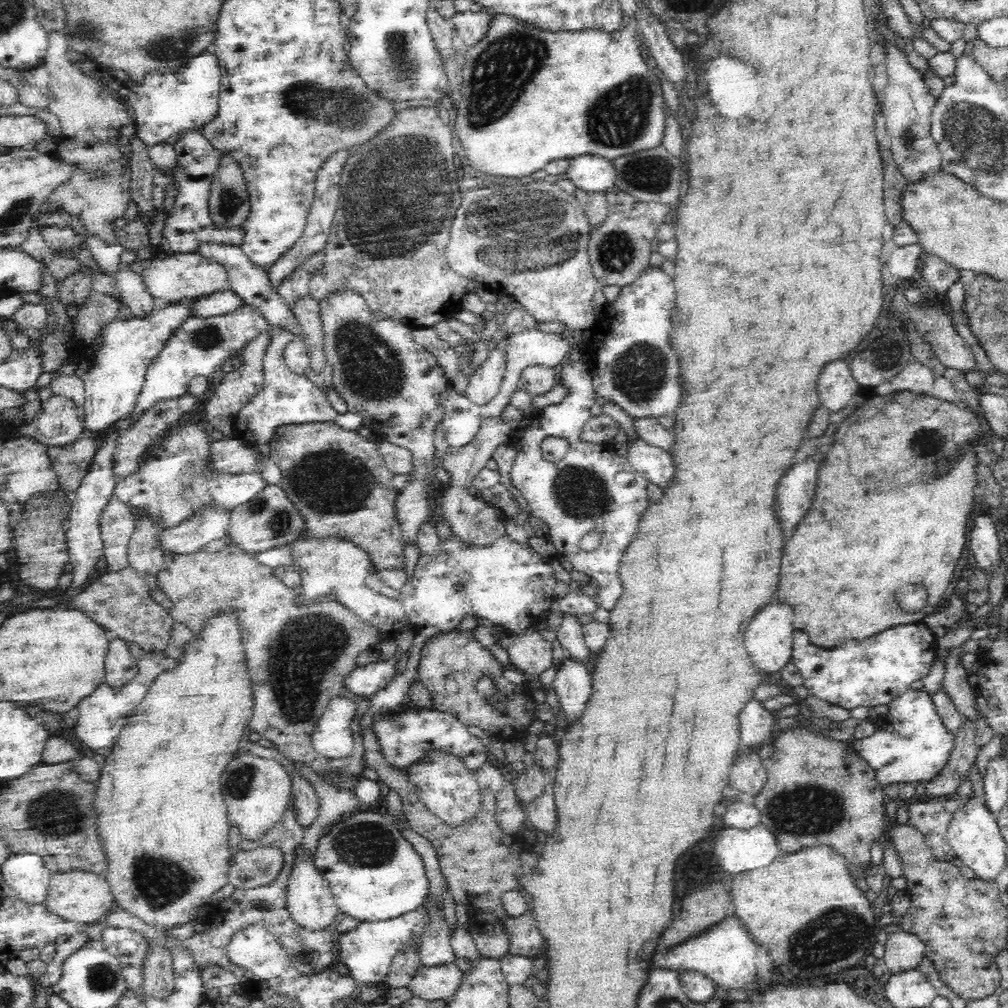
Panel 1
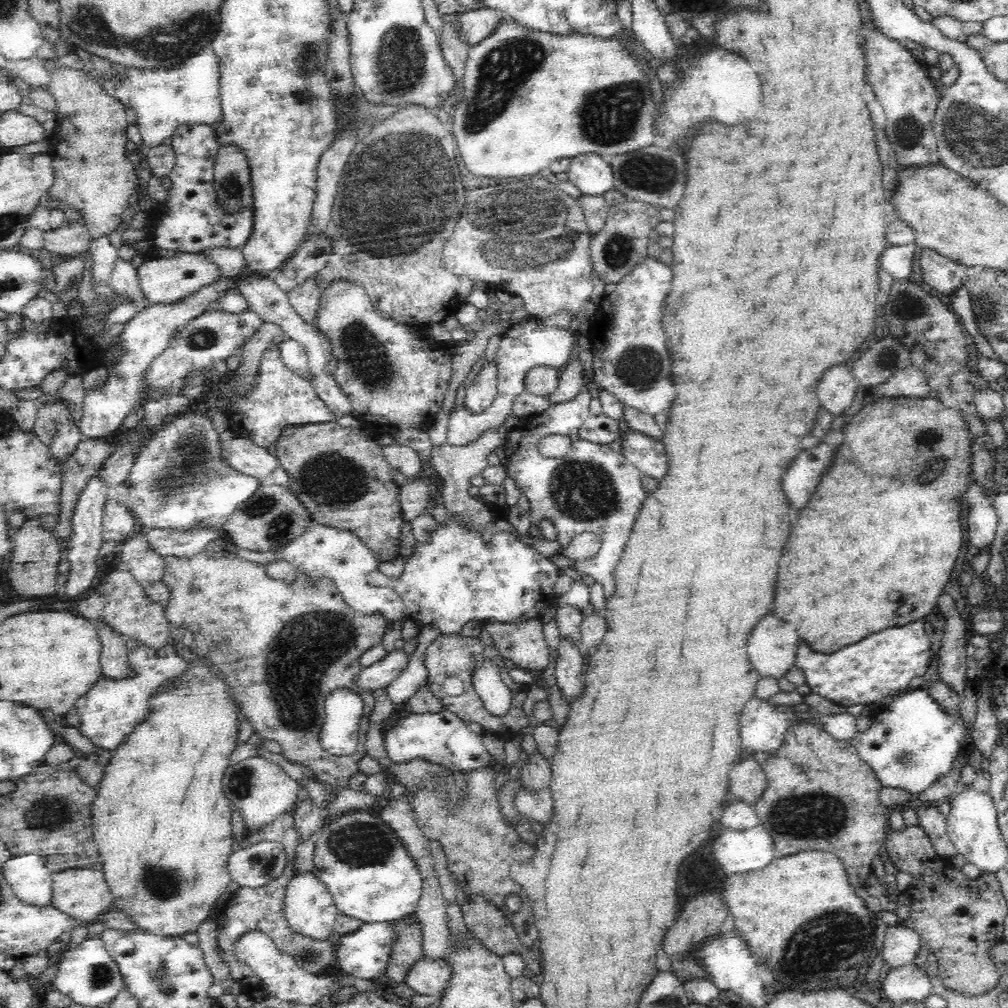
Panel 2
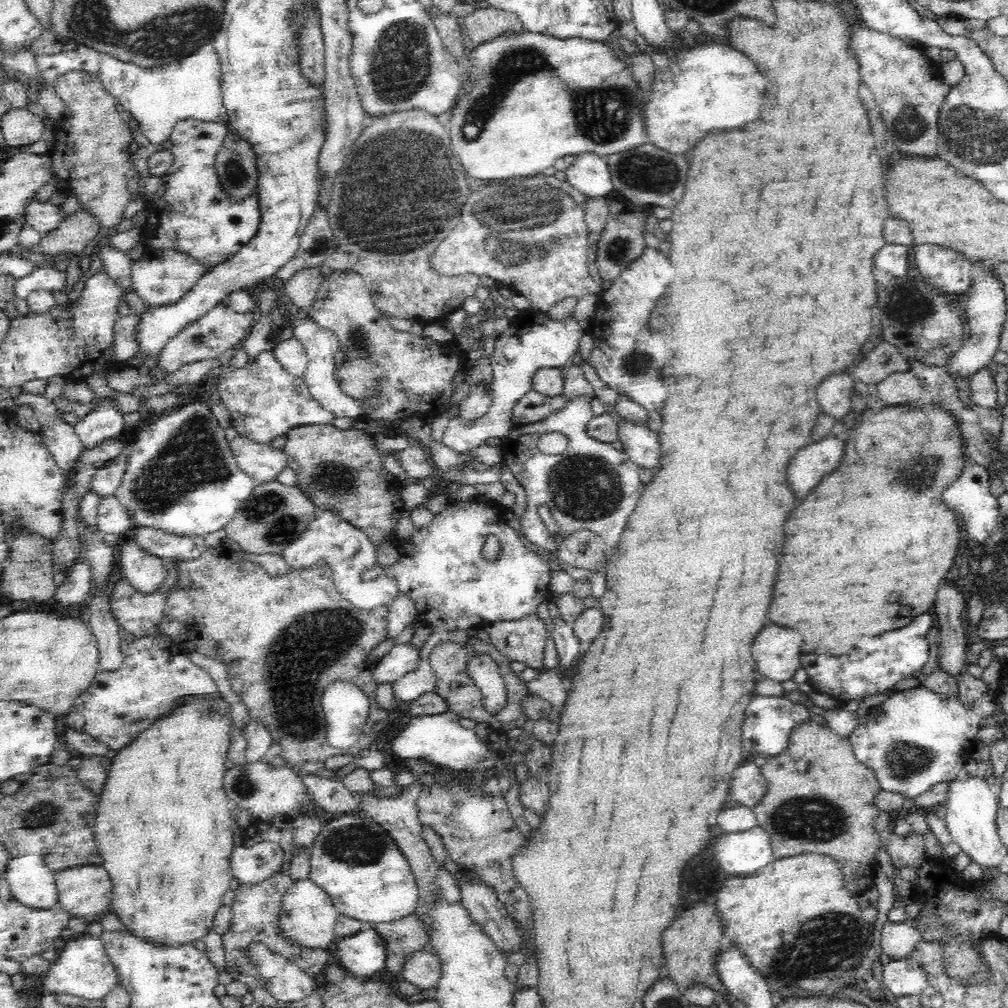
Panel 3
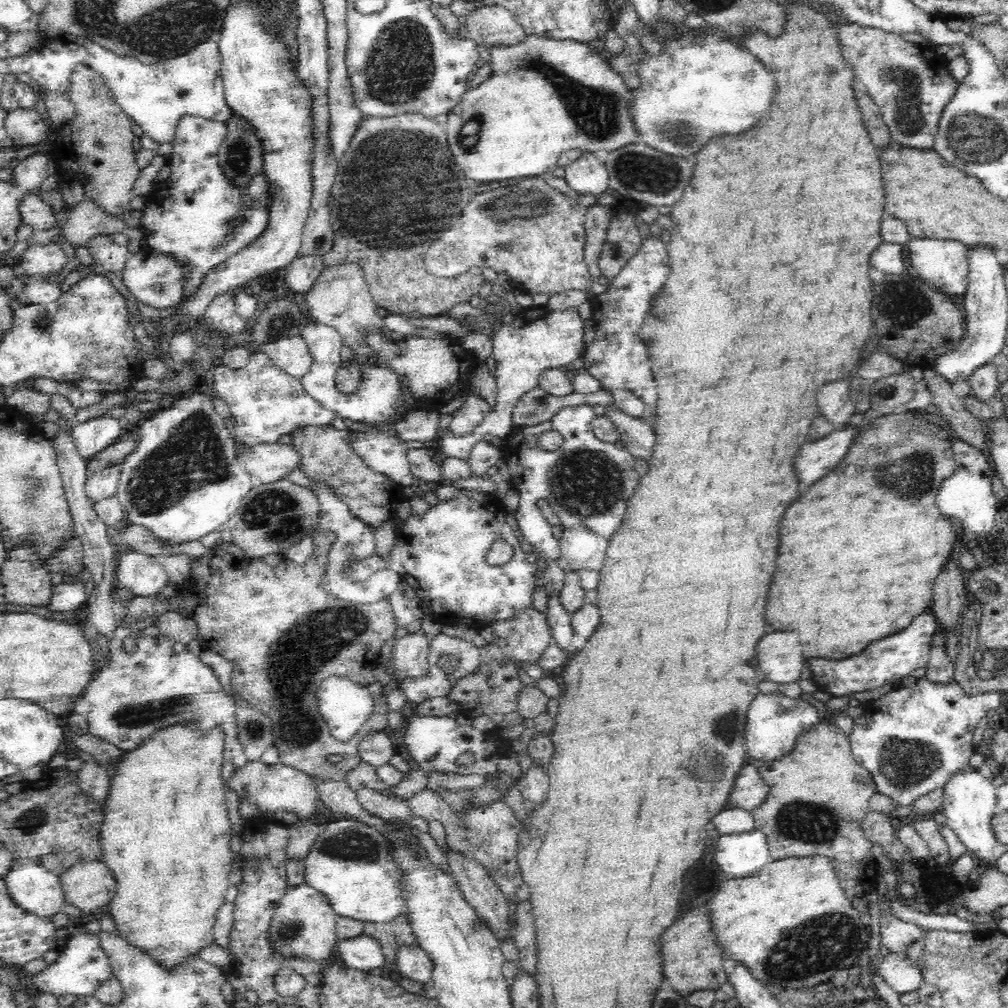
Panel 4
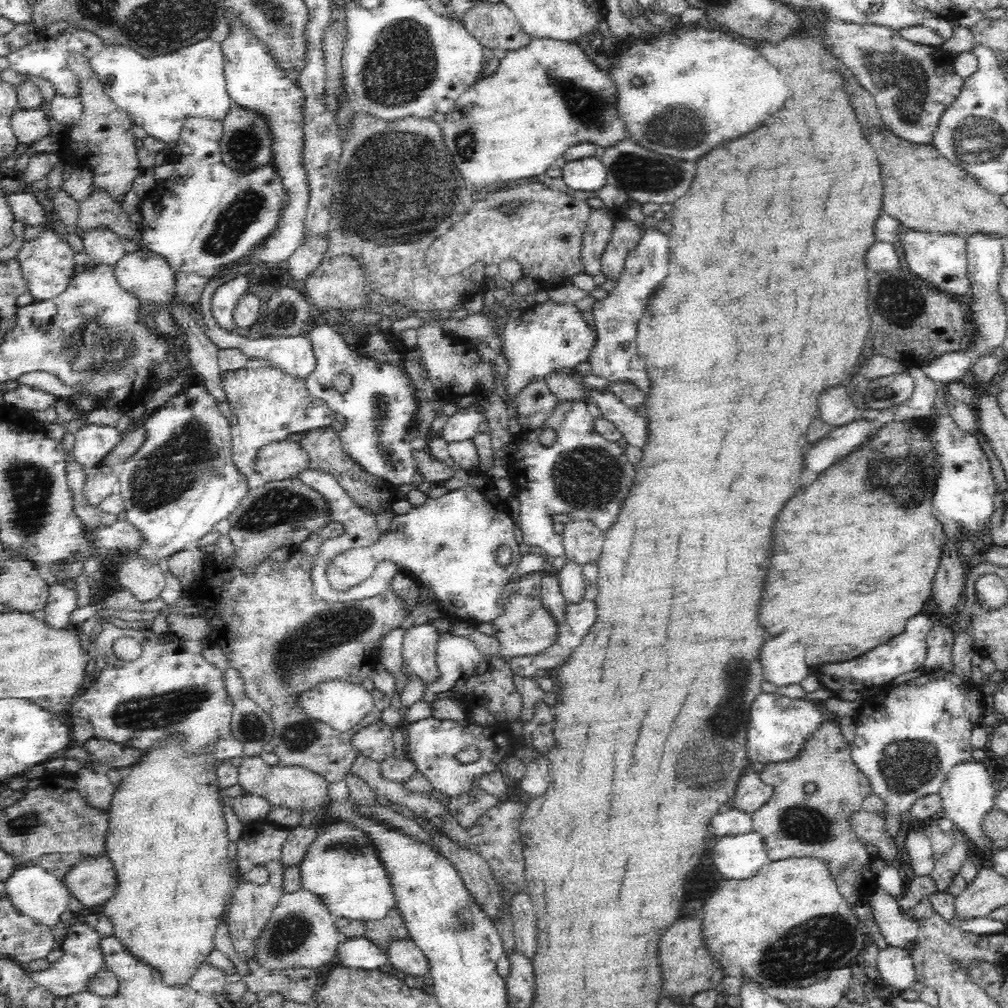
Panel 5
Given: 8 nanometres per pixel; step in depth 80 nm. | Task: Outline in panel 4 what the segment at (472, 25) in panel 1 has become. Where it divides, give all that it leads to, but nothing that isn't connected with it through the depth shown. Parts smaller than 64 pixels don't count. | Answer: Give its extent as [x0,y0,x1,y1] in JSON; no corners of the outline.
[462,3,528,47]

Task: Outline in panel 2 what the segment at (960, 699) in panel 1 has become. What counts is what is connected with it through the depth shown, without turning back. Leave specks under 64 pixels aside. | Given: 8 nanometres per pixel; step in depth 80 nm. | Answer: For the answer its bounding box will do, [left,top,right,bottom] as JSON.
[936,592,969,696]

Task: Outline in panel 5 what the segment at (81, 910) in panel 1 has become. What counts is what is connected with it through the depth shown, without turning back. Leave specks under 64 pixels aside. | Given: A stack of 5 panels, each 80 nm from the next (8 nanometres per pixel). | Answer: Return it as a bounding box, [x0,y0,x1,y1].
[64,853,118,908]

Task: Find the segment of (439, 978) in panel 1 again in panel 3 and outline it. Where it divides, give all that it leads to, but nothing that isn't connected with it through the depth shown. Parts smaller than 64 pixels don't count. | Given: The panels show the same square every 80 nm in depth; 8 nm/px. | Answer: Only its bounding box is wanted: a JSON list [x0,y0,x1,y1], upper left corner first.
[400,949,440,991]

